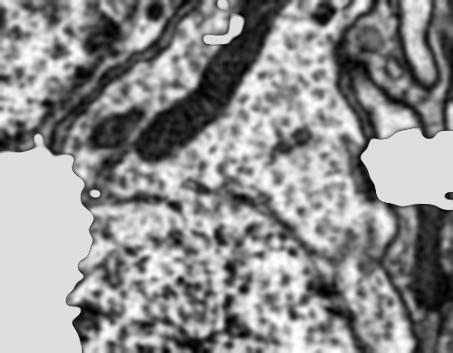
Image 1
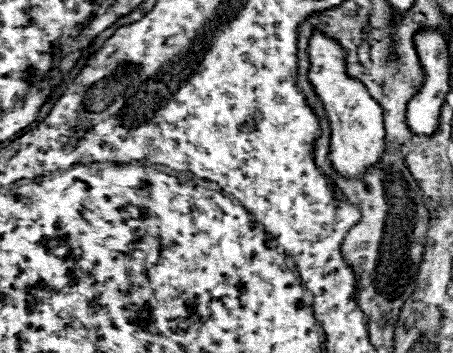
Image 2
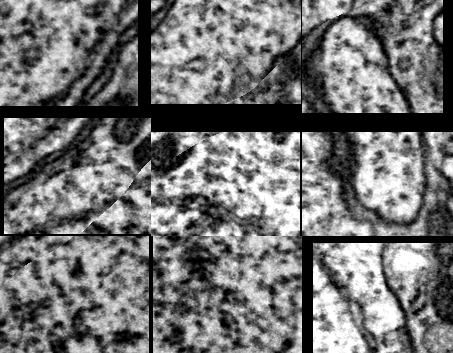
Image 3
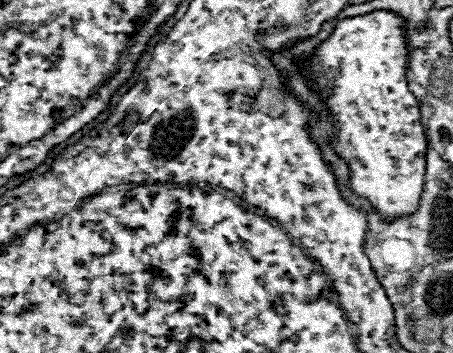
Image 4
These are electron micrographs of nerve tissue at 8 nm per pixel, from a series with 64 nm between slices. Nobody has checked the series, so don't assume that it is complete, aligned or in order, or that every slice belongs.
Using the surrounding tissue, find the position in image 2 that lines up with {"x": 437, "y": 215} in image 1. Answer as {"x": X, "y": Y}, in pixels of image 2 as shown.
{"x": 406, "y": 204}

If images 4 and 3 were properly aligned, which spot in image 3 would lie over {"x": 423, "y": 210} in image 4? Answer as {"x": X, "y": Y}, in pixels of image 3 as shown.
{"x": 423, "y": 225}

